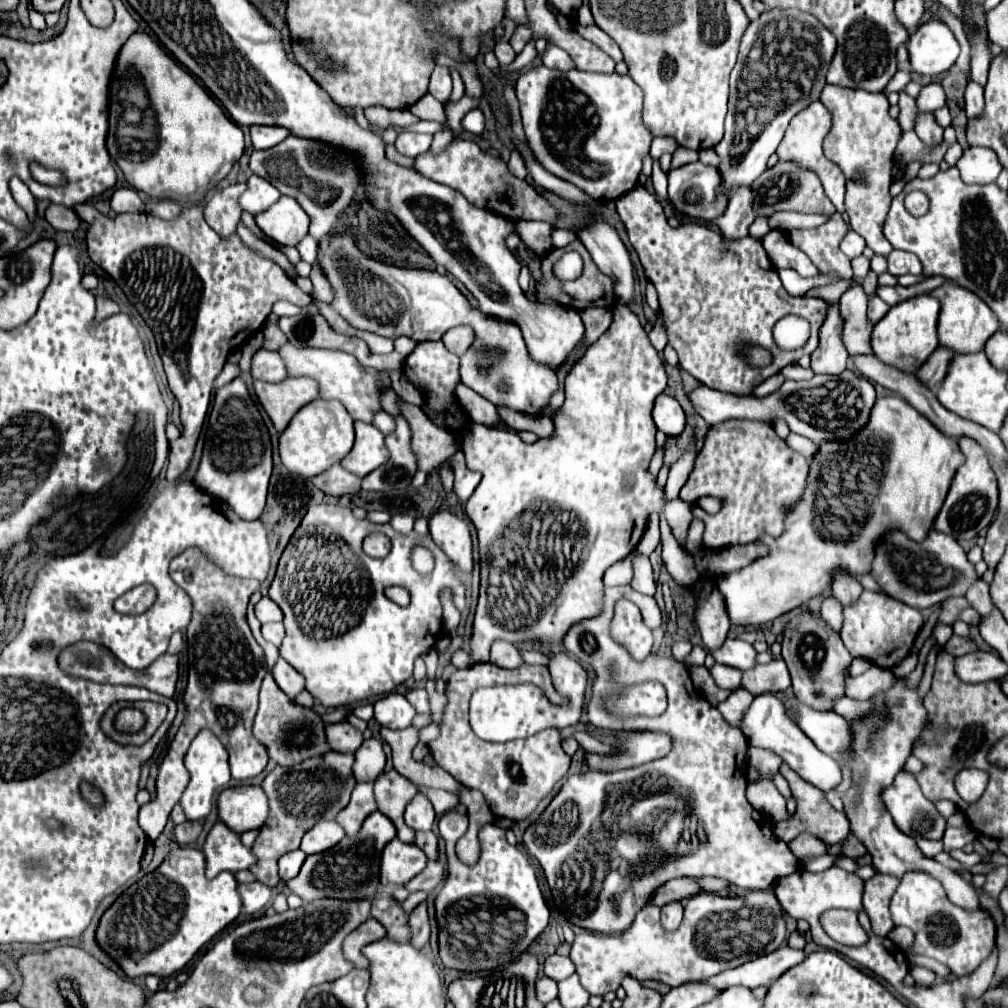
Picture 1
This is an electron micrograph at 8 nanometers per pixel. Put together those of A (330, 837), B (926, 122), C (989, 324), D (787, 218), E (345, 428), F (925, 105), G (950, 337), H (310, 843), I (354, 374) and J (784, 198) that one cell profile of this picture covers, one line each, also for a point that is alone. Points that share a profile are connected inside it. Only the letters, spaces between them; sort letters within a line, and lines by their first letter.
A H
B
C G
D
E
F
I
J

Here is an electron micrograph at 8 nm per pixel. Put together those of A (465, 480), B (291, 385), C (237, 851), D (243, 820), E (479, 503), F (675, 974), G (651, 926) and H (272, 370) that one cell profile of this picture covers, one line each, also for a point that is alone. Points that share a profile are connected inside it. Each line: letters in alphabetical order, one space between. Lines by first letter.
A
B
C
D
E
F G
H

